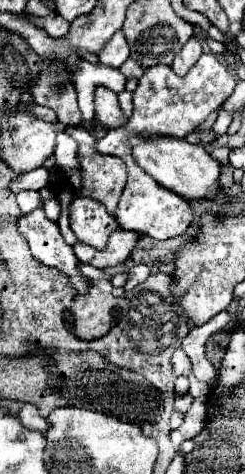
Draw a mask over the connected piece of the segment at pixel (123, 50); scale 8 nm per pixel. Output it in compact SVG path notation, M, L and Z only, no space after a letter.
M122 29L116 31L116 33L112 35L112 39L106 43L106 47L98 53L98 59L100 59L104 65L114 67L114 69L118 69L128 57L130 57L130 47L128 47L126 37L122 35Z

